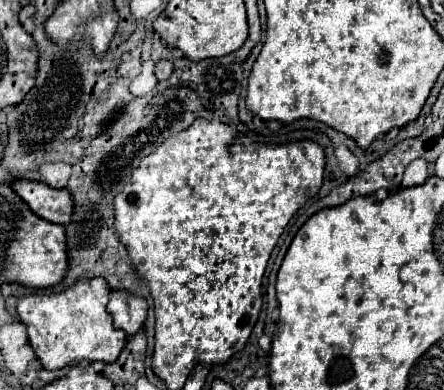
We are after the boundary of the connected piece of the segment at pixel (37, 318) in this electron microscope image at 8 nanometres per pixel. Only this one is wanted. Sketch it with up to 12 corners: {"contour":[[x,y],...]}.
{"contour":[[104,279],[20,297],[46,369],[114,363],[126,333]]}

